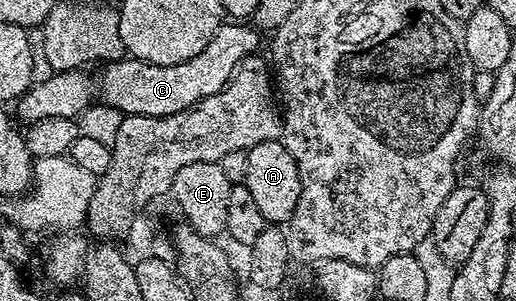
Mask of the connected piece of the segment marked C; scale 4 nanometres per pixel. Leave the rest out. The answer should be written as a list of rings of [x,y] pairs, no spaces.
[[[225,22],[209,40],[205,50],[185,62],[161,66],[122,58],[104,63],[103,73],[99,76],[98,99],[128,116],[168,116],[219,93],[244,57],[258,51],[260,33],[252,25],[243,24],[246,23]]]

